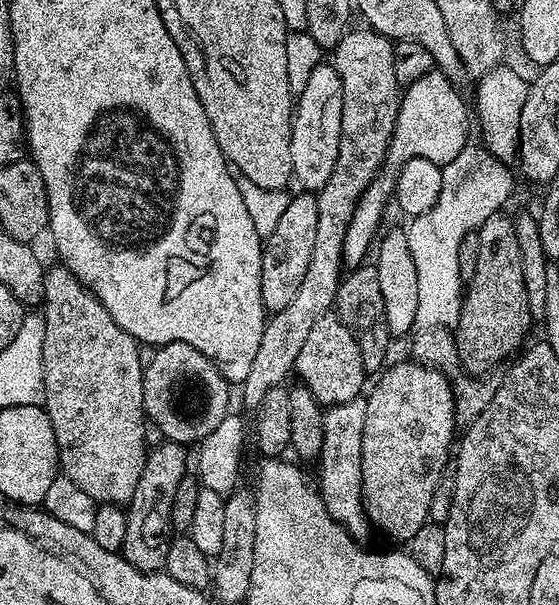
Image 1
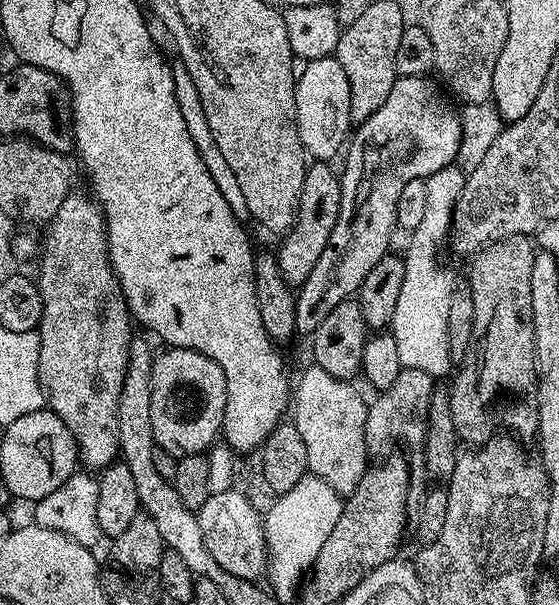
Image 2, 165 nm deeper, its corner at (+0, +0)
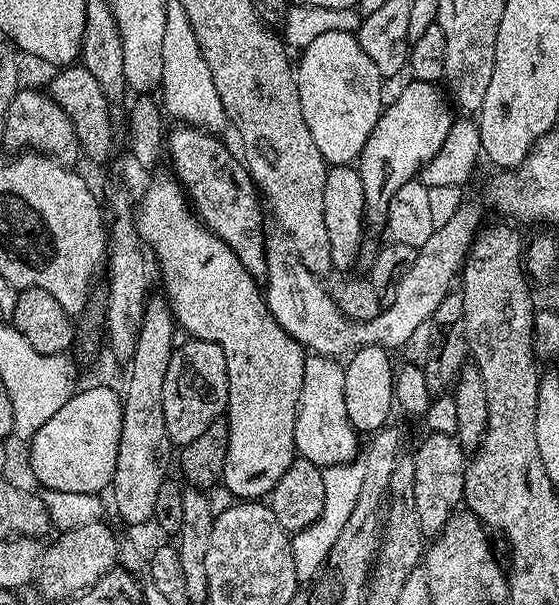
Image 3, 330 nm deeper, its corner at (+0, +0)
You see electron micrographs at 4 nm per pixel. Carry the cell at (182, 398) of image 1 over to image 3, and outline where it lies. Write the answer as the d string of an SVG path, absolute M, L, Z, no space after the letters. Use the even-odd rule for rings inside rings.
M185 339L185 344L173 347L170 364L166 366L166 380L162 382L162 414L166 434L173 445L194 442L206 431L210 422L221 419L228 406L228 371L222 346L209 340Z

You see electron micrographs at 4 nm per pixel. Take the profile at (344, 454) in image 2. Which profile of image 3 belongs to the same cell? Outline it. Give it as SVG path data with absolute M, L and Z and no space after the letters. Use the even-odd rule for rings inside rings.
M312 354L304 362L294 422L294 442L297 453L321 470L339 464L351 464L358 456L358 433L346 414L344 369L345 365L339 359L329 356Z

